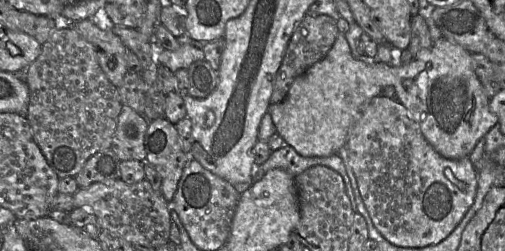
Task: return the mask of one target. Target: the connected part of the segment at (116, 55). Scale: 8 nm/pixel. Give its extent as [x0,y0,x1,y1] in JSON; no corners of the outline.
[54,17,128,88]

